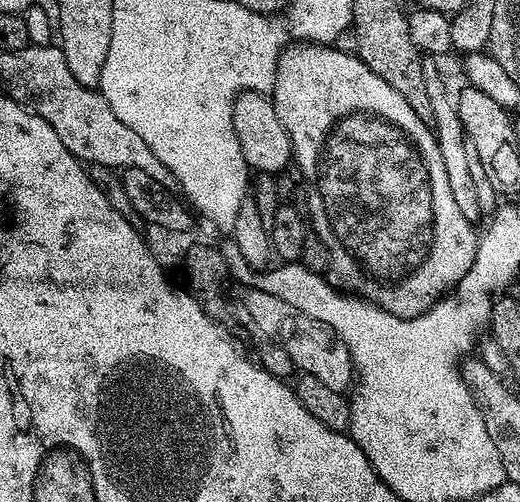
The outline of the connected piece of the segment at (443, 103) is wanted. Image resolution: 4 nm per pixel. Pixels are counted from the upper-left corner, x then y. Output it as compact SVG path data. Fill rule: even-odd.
M434 56L423 57L422 71L424 73L425 86L427 87L428 99L431 101L433 112L432 126L440 152L443 155L445 169L448 173L448 182L451 183L451 189L455 195L456 206L460 207L470 223L477 223L478 218L483 215L480 200L477 197L476 185L473 184L472 173L469 171L468 161L468 141L465 137L463 124L460 122L458 110L458 97L454 90L450 90L445 78L444 72L440 68L439 59Z

